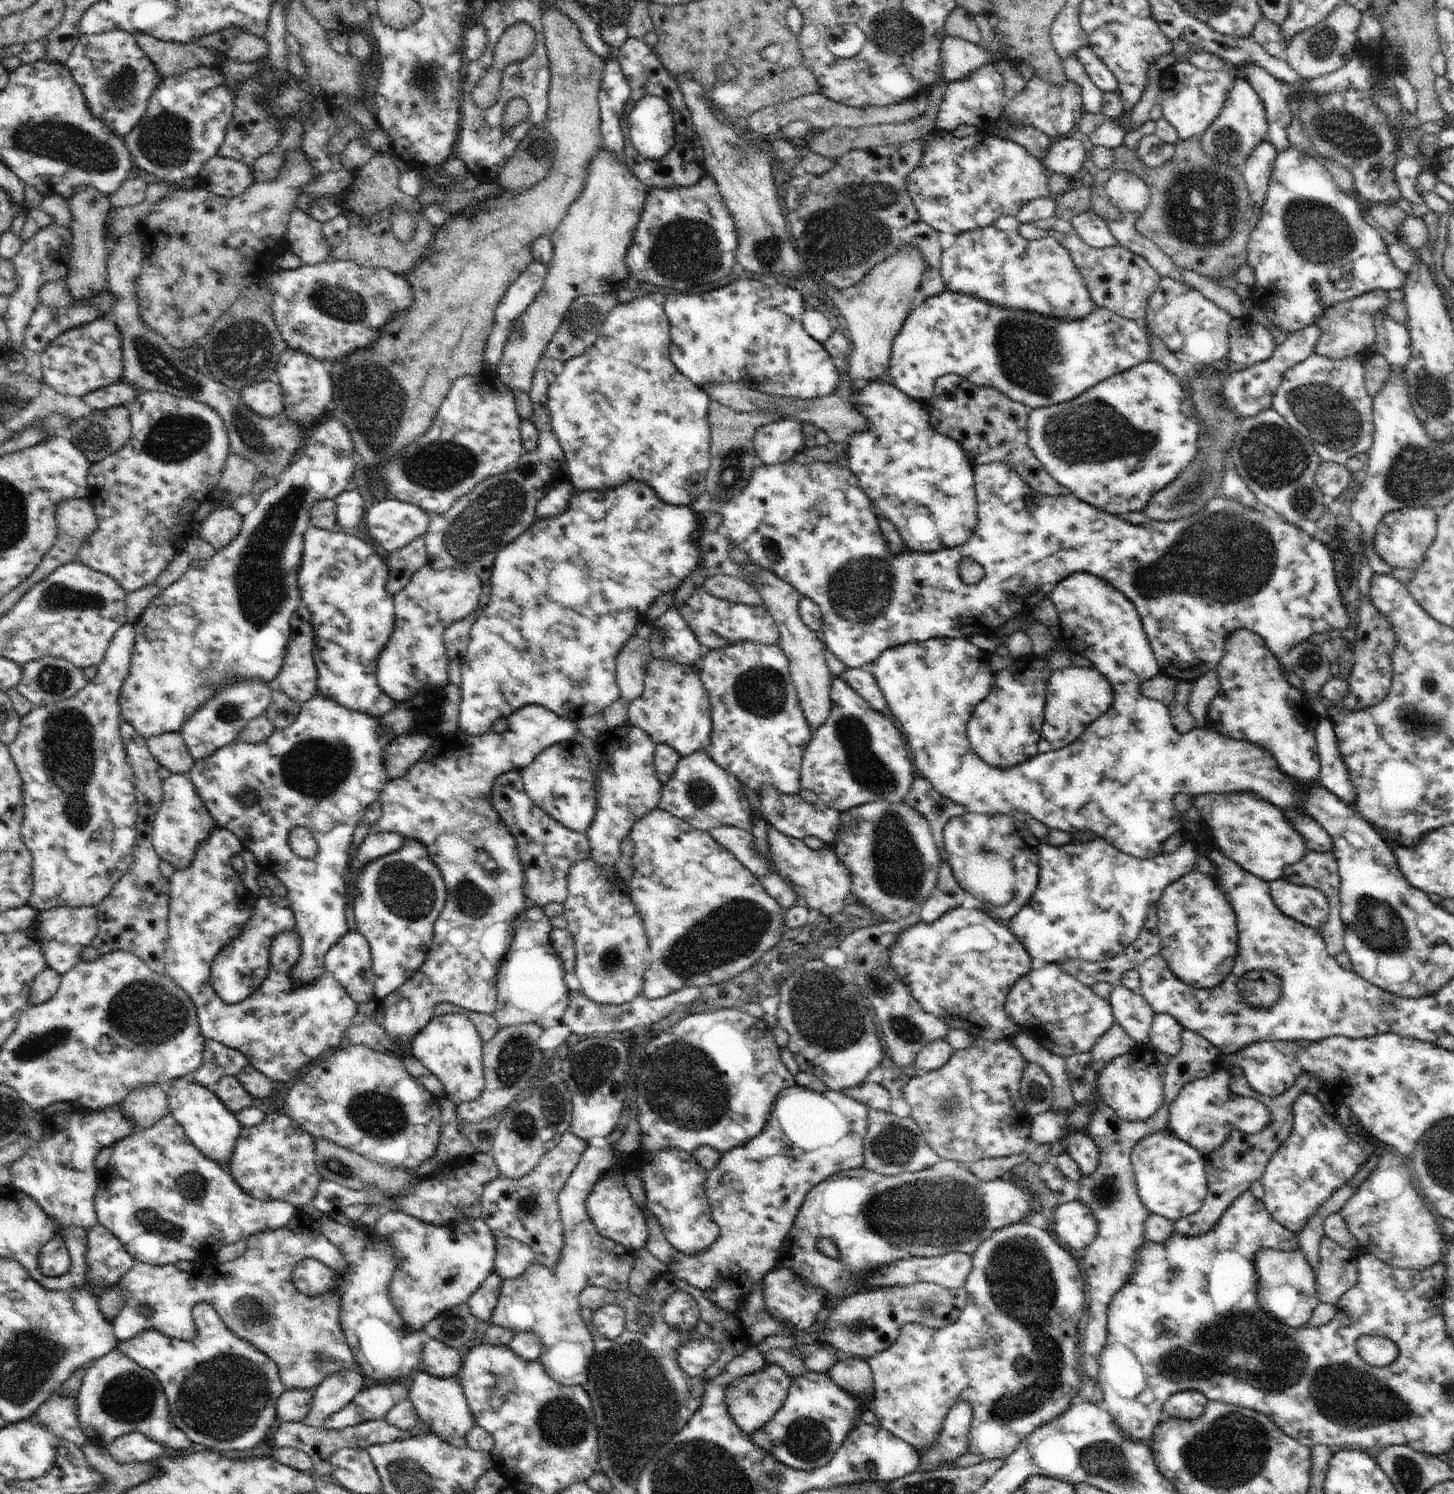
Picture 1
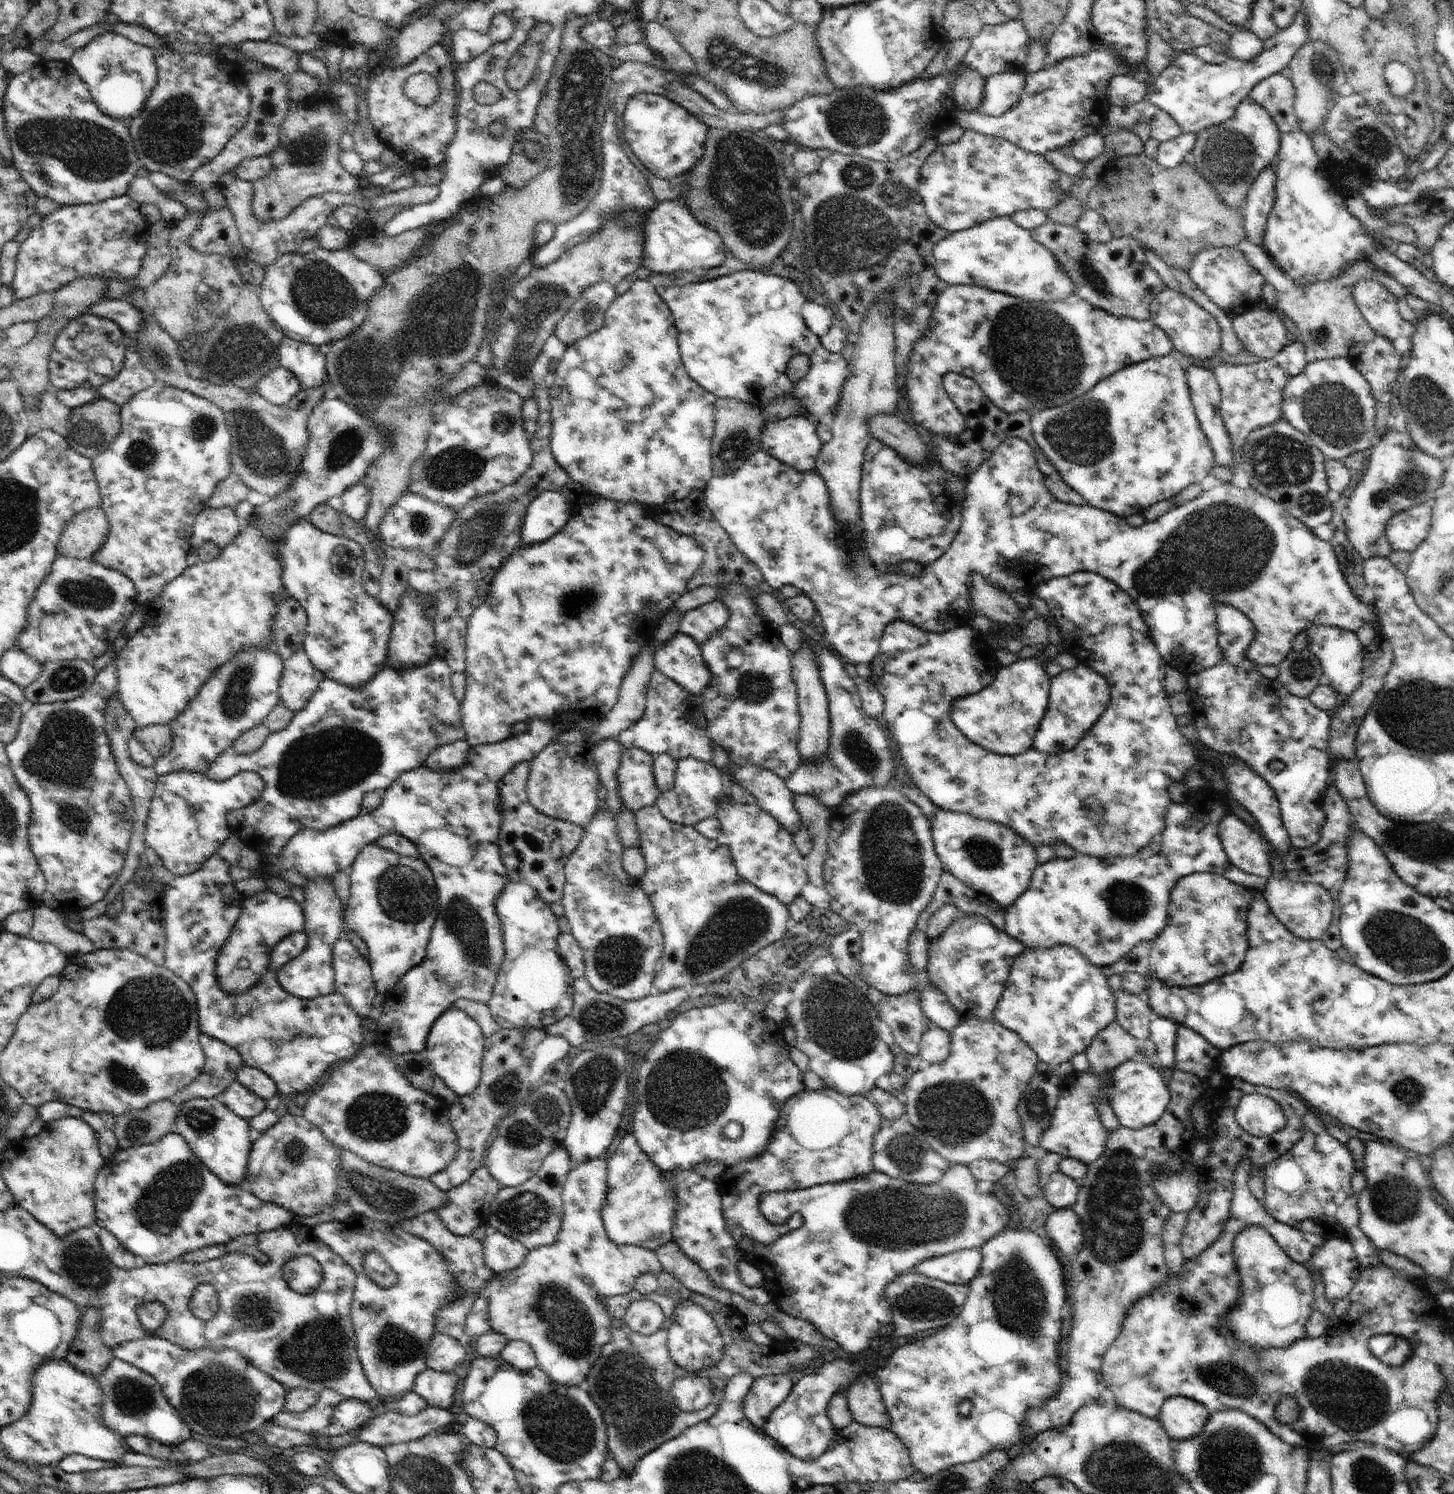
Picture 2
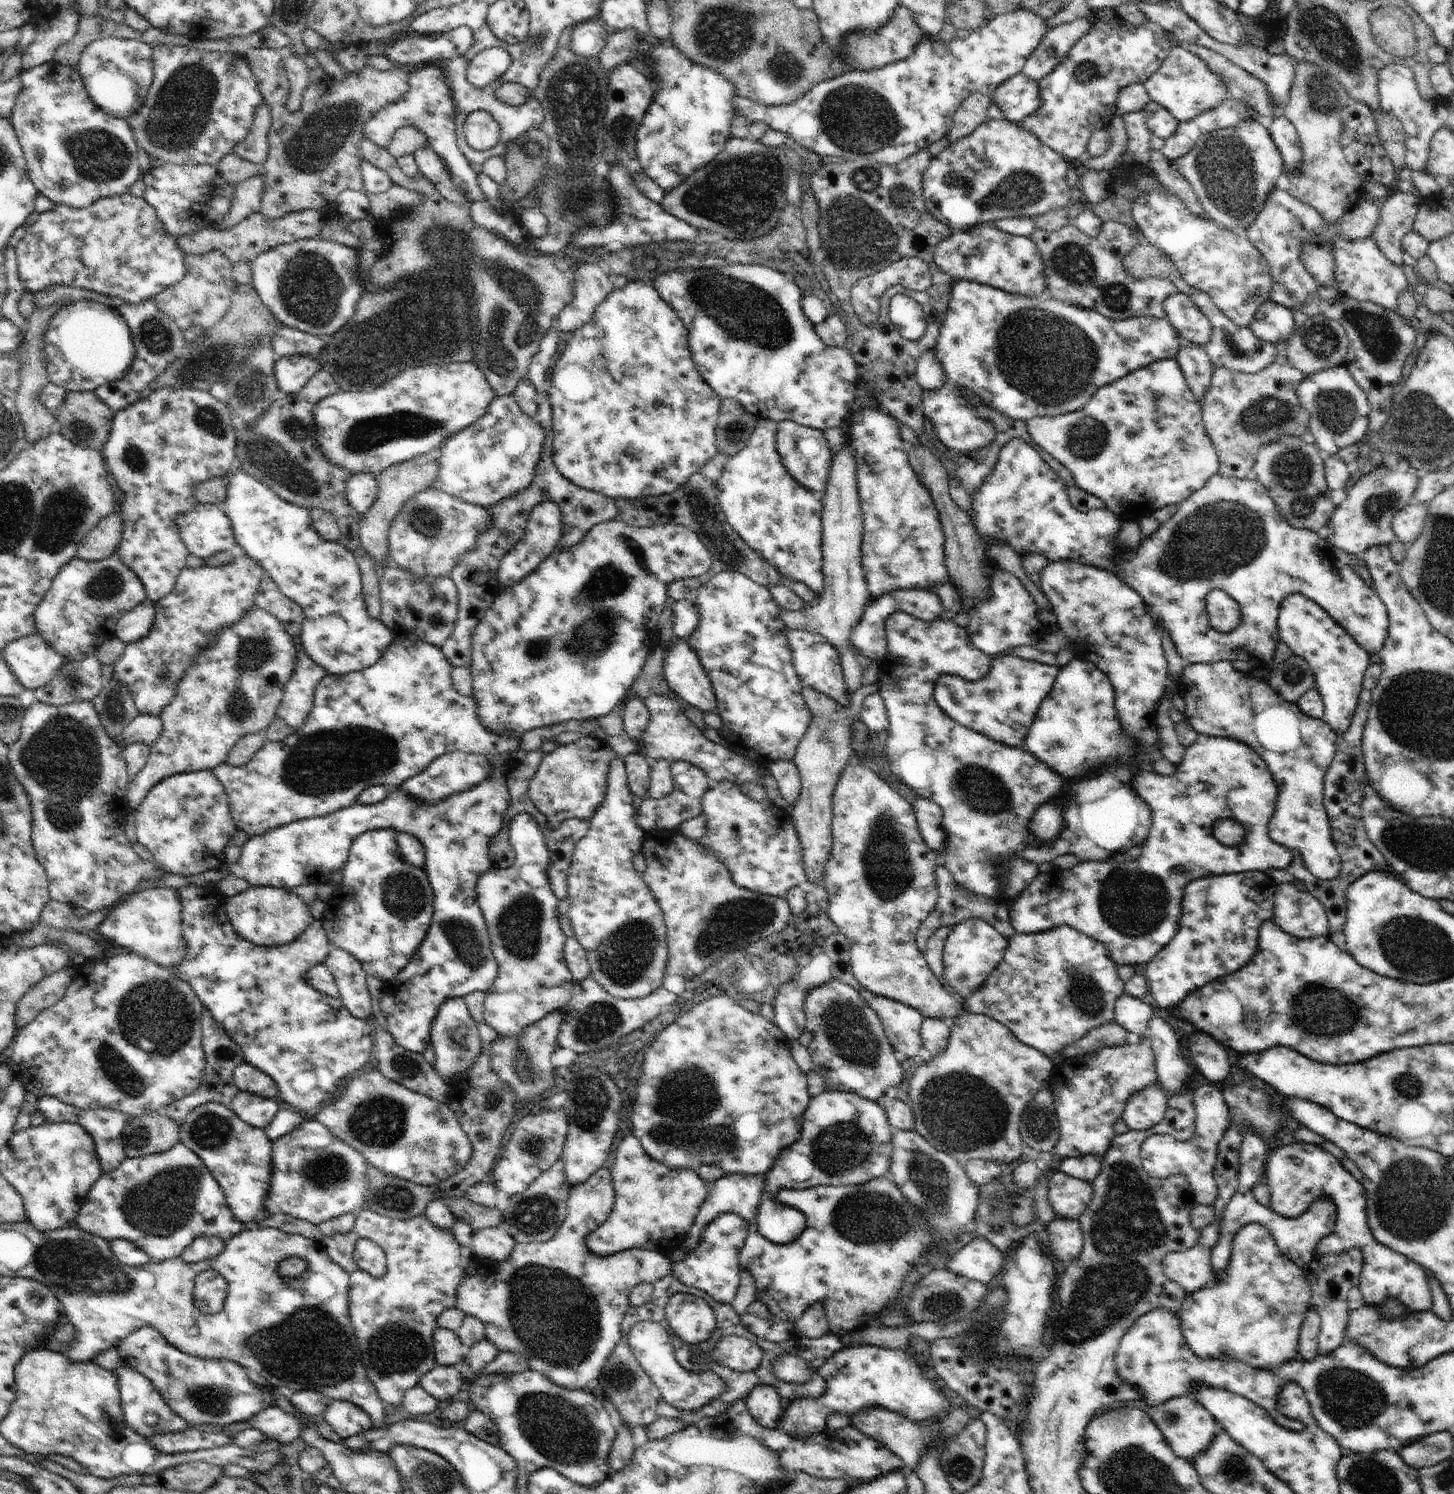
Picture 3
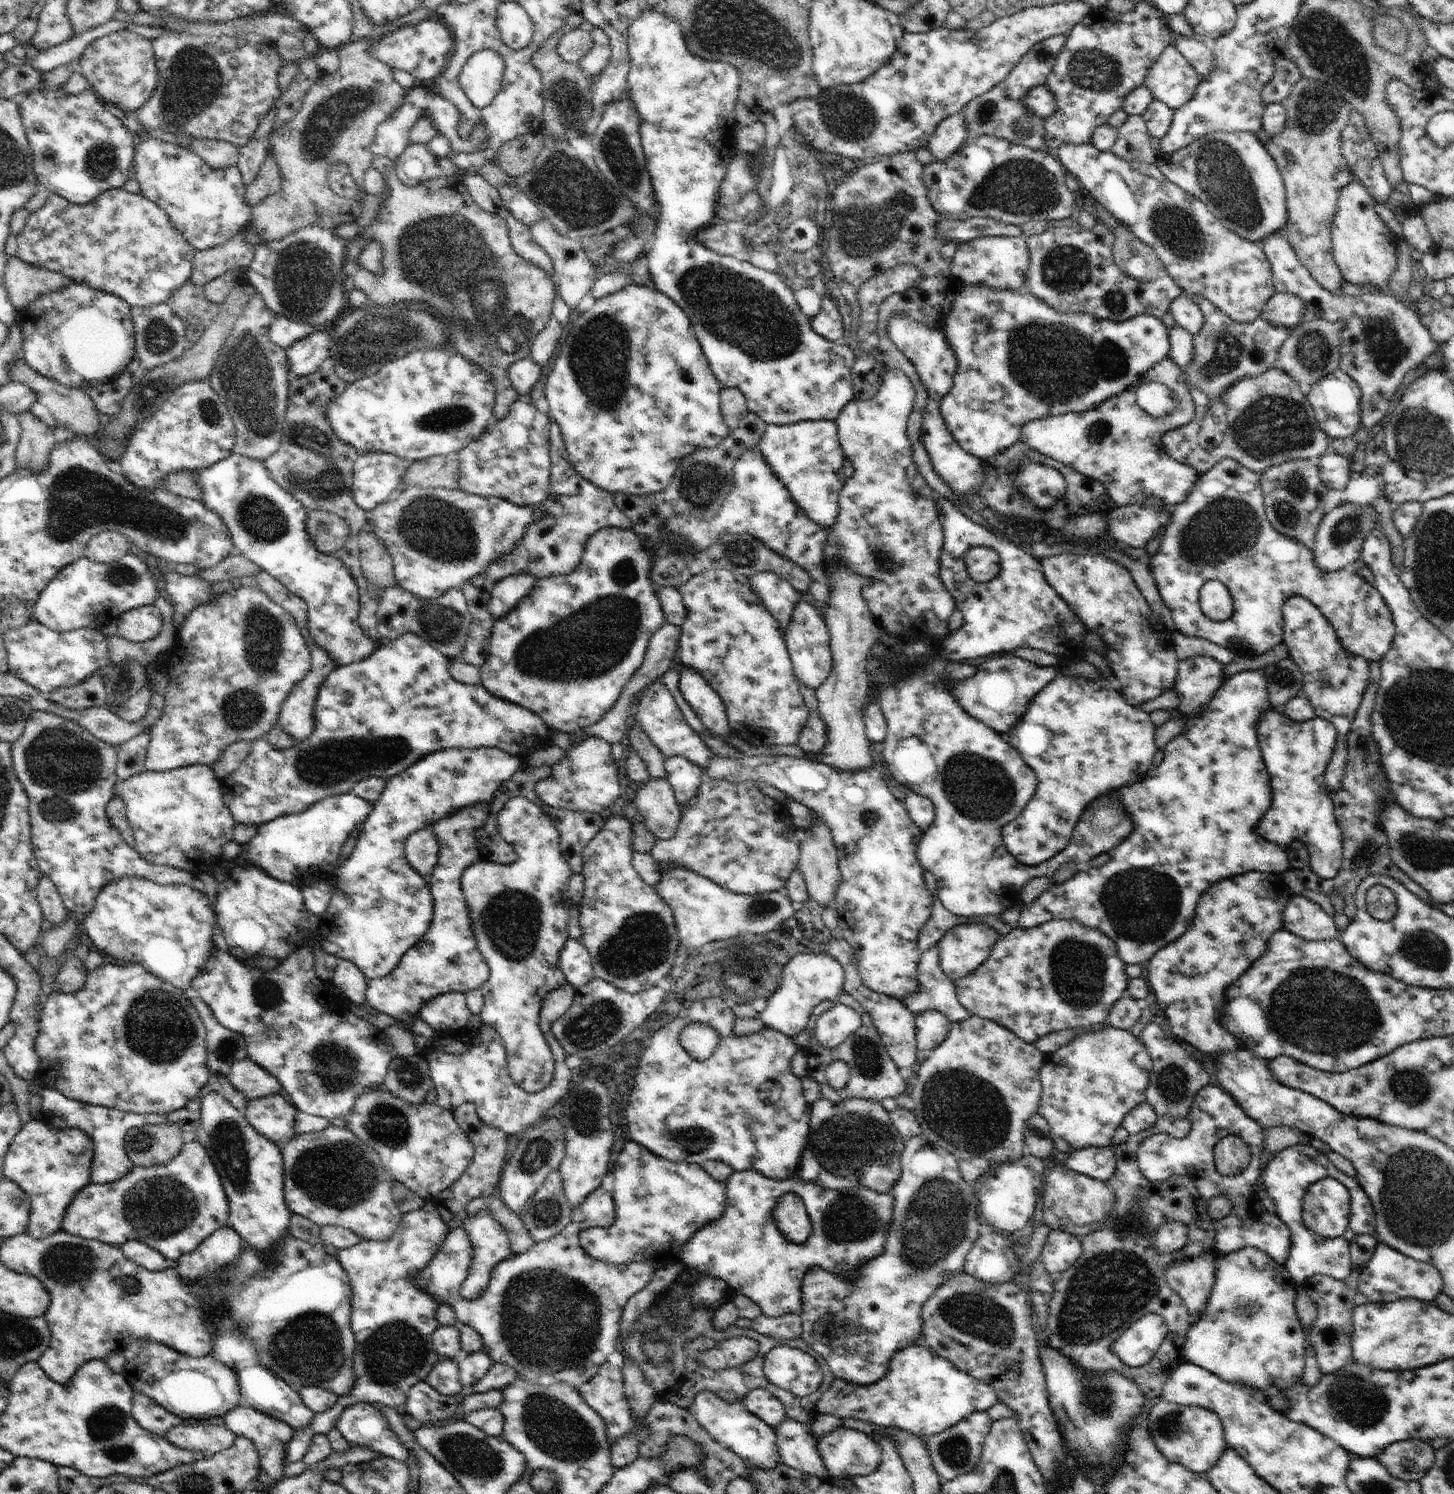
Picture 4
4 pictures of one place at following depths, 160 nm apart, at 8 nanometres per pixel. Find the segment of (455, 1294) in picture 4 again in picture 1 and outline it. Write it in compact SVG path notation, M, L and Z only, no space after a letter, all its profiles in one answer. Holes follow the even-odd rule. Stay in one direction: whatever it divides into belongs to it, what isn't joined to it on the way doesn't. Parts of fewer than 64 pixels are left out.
M611 1146L587 1147L559 1194L559 1211L563 1221L565 1243L557 1267L549 1269L534 1262L520 1276L513 1279L503 1279L499 1297L490 1318L492 1325L502 1325L517 1333L534 1331L542 1340L543 1349L539 1359L544 1365L545 1371L550 1375L550 1378L567 1387L583 1385L588 1380L588 1371L595 1349L592 1332L582 1321L582 1308L578 1303L578 1295L586 1286L592 1285L603 1286L605 1289L618 1292L628 1289L628 1279L637 1257L632 1249L603 1237L596 1230L586 1210L586 1199L593 1191L595 1184L600 1180L603 1172L610 1170L610 1168L614 1169L616 1163Z

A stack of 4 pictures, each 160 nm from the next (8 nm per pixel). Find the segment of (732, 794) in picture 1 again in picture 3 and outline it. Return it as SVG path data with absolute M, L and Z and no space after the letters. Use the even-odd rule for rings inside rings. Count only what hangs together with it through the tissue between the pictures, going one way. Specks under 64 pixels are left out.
M684 761L670 763L670 770L674 780L674 791L662 800L646 800L636 810L636 822L644 832L675 830L682 822L702 815L702 794L709 788L709 777L700 768Z

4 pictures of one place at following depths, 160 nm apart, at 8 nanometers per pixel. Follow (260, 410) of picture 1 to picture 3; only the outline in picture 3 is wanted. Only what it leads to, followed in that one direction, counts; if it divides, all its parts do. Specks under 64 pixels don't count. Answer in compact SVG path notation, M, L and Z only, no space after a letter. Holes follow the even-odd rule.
M296 354L284 356L275 364L275 380L281 395L296 394L322 369L312 356Z

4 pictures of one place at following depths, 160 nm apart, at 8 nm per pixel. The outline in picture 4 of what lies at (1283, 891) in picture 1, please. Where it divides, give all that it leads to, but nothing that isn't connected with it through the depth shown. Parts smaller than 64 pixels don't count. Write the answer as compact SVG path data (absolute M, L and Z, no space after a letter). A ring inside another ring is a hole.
M1294 894L1284 907L1283 928L1309 941L1340 938L1330 915L1302 894Z

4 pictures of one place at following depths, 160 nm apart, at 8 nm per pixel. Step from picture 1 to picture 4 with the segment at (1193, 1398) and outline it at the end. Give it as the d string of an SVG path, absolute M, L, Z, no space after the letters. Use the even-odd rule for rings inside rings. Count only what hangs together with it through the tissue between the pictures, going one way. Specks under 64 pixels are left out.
M1163 1400L1152 1407L1148 1417L1140 1425L1144 1424L1149 1428L1158 1450L1171 1463L1181 1464L1195 1473L1204 1474L1212 1468L1228 1448L1220 1417L1204 1407L1169 1403Z

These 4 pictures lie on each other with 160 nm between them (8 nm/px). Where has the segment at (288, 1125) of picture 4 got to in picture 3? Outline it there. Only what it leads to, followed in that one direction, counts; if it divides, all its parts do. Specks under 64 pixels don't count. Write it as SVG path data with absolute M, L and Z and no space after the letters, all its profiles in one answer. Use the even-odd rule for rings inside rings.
M242 1091L234 1096L229 1108L245 1124L260 1129L266 1128L272 1118L280 1112L278 1103L274 1100Z

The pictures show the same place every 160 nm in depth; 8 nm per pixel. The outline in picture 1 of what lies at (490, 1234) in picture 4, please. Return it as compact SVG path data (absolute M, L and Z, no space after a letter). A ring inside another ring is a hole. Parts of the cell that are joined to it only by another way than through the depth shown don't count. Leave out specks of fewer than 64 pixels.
M513 1238L497 1239L495 1244L495 1270L503 1279L520 1276L535 1262L535 1252Z

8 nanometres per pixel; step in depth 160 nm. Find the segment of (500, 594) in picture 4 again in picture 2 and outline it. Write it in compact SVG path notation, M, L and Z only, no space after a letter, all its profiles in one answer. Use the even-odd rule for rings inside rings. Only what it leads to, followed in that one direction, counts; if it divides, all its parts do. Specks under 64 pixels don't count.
M560 491L538 494L527 508L519 547L531 547L557 535L572 515L573 505Z

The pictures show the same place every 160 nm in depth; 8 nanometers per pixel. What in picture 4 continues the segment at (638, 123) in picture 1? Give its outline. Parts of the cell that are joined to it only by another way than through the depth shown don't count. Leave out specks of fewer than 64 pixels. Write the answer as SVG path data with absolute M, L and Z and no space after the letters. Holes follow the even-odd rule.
M643 9L640 17L637 17L629 28L629 59L631 69L627 76L627 90L637 111L641 116L641 145L643 153L646 154L646 170L649 172L654 192L657 196L659 210L658 218L658 238L643 262L646 264L645 271L648 271L654 282L656 290L669 296L690 319L695 328L696 340L700 343L704 356L708 359L711 371L719 380L722 388L729 389L736 387L747 400L747 409L750 413L757 414L767 425L789 425L802 421L835 421L842 409L854 398L852 369L857 357L850 346L829 341L827 338L814 332L809 319L798 306L794 293L787 283L786 277L777 271L766 271L752 265L749 260L721 255L713 250L698 244L693 236L704 227L710 226L718 218L715 216L715 206L717 203L717 192L720 183L727 171L728 164L736 153L734 130L738 128L735 117L735 106L739 101L739 84L741 81L740 73L737 68L724 61L707 61L706 59L694 56L687 47L684 40L684 33L681 26L674 19L667 17L664 12L658 12L657 9Z

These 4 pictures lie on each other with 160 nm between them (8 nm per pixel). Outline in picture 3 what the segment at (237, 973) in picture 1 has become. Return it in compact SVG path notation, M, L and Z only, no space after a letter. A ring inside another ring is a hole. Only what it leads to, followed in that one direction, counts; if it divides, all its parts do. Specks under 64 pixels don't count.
M250 886L245 892L226 897L223 900L223 910L234 928L236 938L258 947L292 944L315 920L309 905L303 899L290 890L279 887Z

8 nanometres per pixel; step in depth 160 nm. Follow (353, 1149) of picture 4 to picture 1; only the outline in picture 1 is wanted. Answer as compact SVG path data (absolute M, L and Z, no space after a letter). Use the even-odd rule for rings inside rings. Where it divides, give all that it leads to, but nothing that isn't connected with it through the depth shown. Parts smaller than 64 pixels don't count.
M270 1113L260 1124L243 1128L225 1167L239 1188L255 1199L286 1201L298 1209L312 1202L322 1180L315 1163L315 1138L282 1113Z

